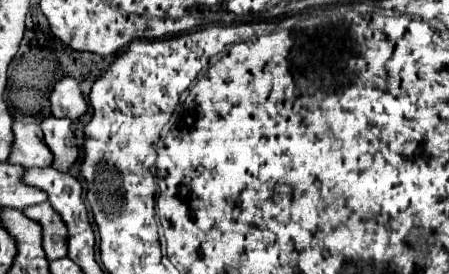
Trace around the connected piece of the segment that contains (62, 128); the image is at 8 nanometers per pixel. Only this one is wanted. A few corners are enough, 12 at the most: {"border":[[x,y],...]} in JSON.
{"border":[[48,117],[40,125],[54,153],[52,167],[68,173],[80,157],[72,121]]}

